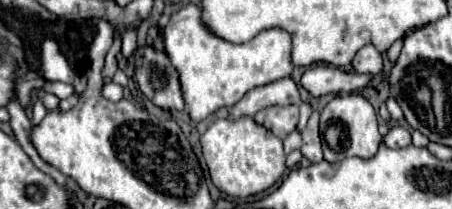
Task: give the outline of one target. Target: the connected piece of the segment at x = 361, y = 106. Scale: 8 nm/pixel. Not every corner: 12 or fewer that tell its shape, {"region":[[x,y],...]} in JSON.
{"region":[[360,93],[336,95],[320,117],[326,161],[370,159],[382,143]]}

